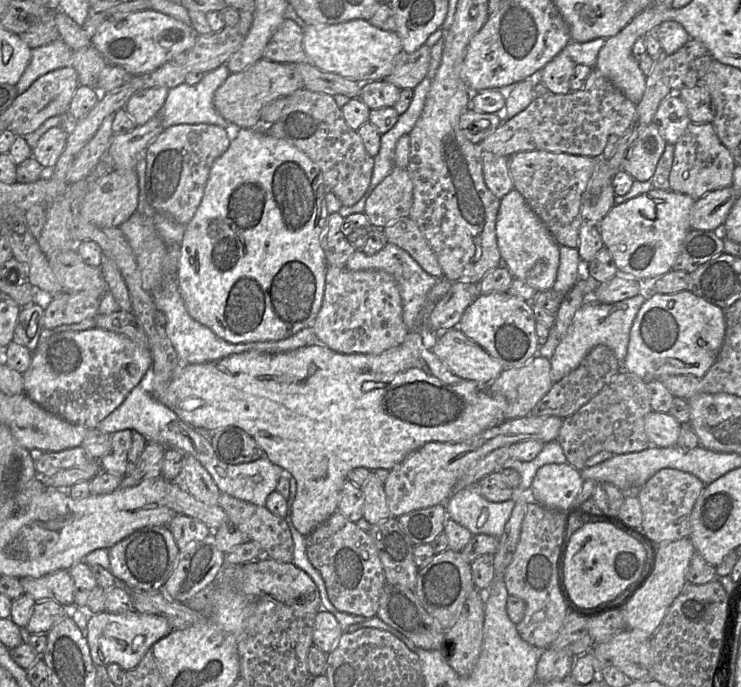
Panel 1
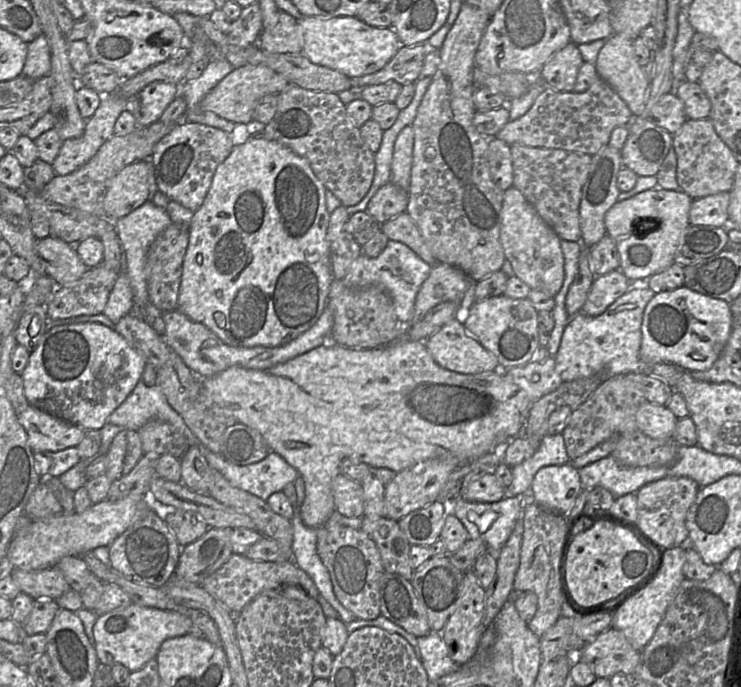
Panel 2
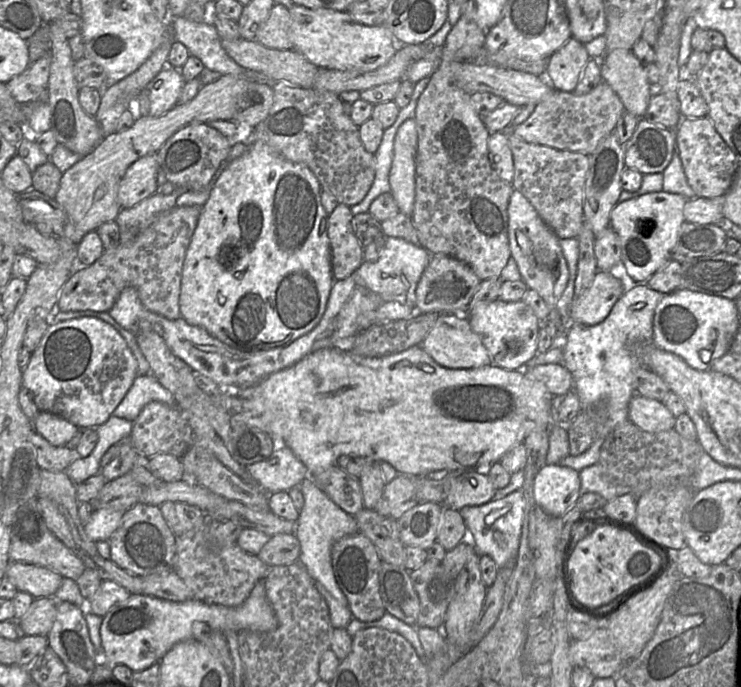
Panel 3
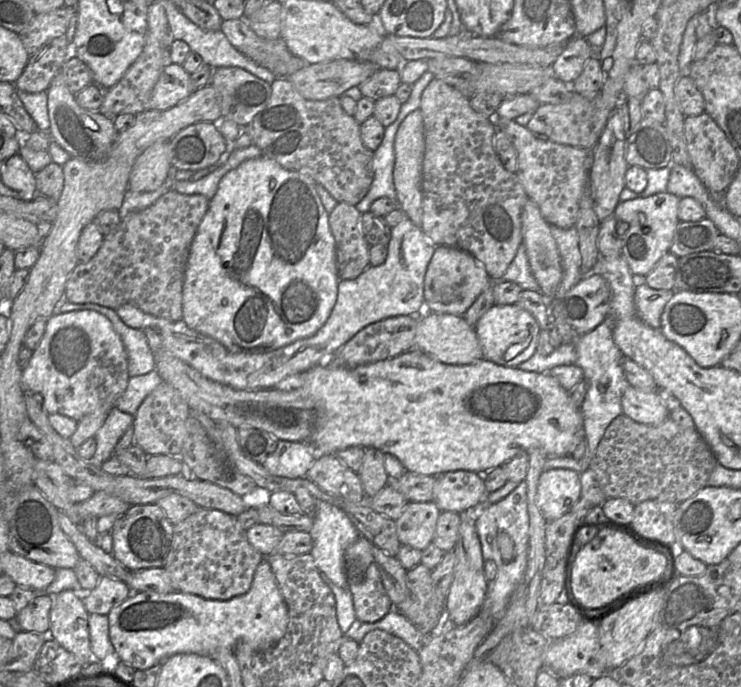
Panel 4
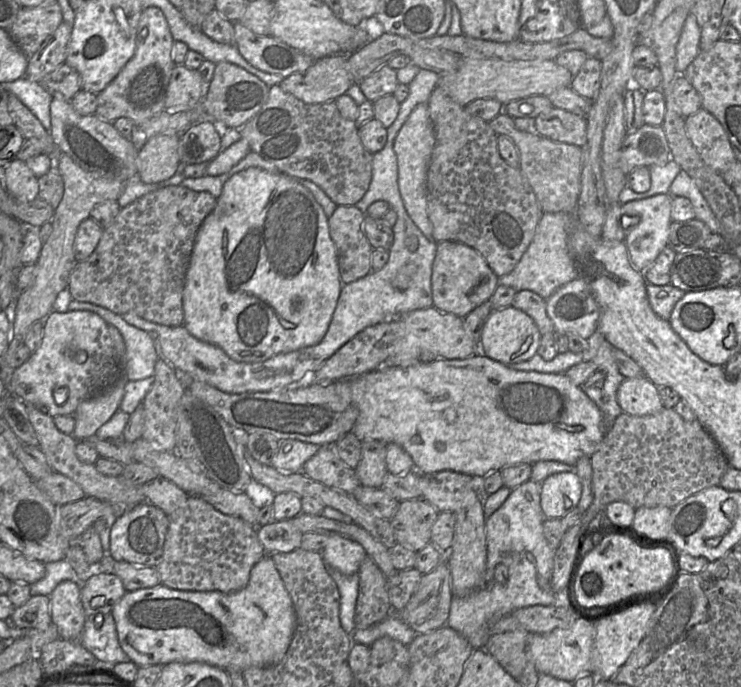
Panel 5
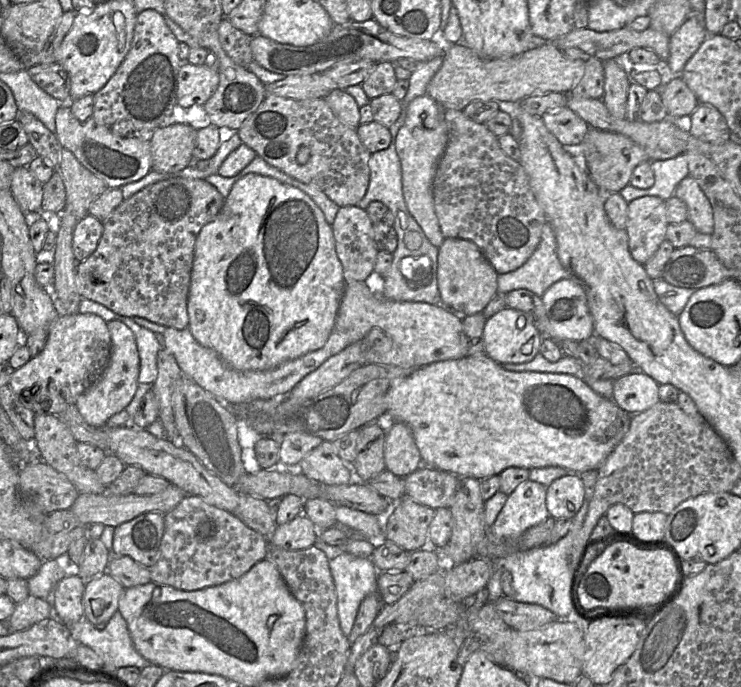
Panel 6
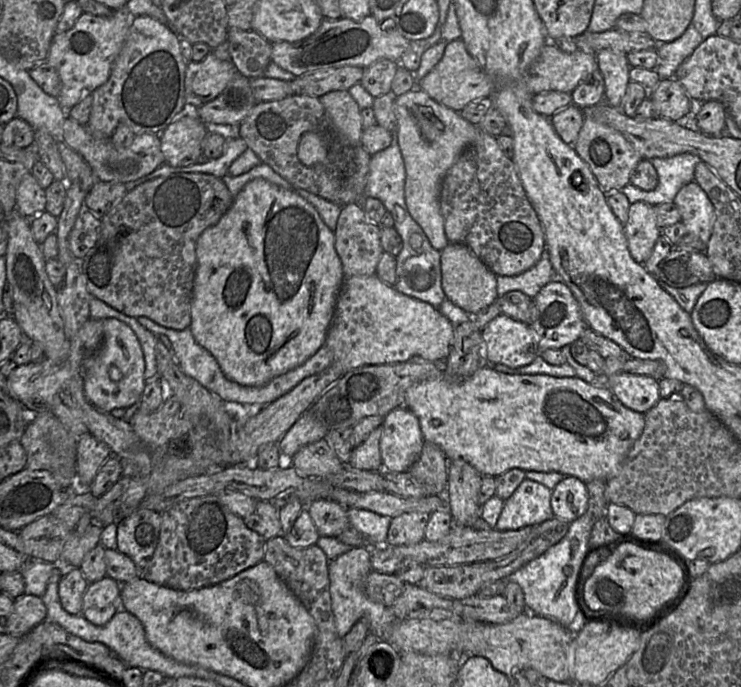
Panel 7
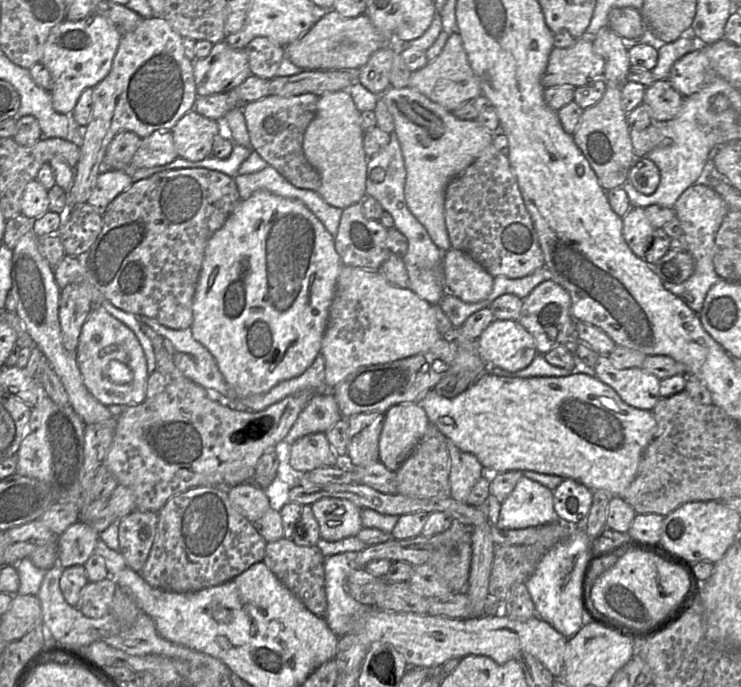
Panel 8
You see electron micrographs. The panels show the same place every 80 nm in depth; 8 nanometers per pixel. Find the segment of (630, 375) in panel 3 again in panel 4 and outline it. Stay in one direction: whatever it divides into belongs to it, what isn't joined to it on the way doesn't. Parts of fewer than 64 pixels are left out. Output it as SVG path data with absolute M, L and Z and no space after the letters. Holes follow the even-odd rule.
M646 283L636 287L634 302L639 318L647 325L660 329L661 315L675 290L653 289ZM608 315L604 321L592 331L579 335L574 343L576 361L574 365L583 371L583 380L588 384L588 389L580 407L583 417L583 427L587 449L581 459L572 456L547 458L543 470L569 469L577 473L587 470L594 457L596 449L604 436L610 423L623 414L622 396L630 386L624 370L623 360L625 355L616 345L613 338L614 320Z

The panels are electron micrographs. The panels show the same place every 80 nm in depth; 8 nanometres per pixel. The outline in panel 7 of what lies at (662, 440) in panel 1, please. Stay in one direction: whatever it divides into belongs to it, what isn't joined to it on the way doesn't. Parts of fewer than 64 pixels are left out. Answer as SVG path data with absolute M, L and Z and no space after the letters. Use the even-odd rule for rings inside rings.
M618 372L608 376L608 388L624 406L643 414L661 398L659 381L648 375Z

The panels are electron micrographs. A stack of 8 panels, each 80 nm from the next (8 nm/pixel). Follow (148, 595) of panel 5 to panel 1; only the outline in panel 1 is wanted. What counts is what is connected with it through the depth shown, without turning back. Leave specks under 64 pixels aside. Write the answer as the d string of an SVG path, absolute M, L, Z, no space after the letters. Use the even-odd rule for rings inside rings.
M136 610L125 613L100 612L89 617L86 639L90 655L96 666L117 664L124 671L135 668L144 655L161 638L172 631L168 621L160 616Z

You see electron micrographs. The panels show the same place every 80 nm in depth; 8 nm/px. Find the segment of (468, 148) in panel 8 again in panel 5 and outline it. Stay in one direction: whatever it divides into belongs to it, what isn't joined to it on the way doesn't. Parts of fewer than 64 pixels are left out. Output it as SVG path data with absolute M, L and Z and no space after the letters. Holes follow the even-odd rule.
M427 103L418 104L409 114L394 140L398 164L398 187L407 214L428 240L433 240L433 226L427 214L427 172L435 146L435 134Z

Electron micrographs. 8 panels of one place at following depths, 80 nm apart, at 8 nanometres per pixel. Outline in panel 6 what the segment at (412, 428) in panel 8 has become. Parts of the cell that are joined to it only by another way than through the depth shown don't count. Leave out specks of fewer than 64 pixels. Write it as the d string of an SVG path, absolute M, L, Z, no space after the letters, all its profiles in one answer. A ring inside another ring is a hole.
M394 422L385 432L384 461L386 470L404 478L422 466L422 459L410 428Z

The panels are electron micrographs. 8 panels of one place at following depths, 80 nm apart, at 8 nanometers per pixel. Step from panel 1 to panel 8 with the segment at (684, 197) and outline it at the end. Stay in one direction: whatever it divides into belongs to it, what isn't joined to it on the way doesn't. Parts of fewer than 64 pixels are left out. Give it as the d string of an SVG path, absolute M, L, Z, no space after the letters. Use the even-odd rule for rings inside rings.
M631 206L623 217L623 237L632 252L644 259L653 241L655 228L651 224L645 208Z

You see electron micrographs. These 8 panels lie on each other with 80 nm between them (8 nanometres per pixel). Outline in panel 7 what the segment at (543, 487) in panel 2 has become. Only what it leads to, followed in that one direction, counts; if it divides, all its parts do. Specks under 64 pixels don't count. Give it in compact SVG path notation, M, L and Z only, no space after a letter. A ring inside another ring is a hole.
M566 476L551 492L551 509L555 518L573 522L588 508L586 484L573 476Z

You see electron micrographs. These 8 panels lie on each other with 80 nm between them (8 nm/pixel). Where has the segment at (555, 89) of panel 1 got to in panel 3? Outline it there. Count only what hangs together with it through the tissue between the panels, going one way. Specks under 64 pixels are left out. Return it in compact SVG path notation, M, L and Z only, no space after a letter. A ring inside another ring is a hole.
M570 38L547 60L546 74L556 90L572 92L590 56L583 43Z

